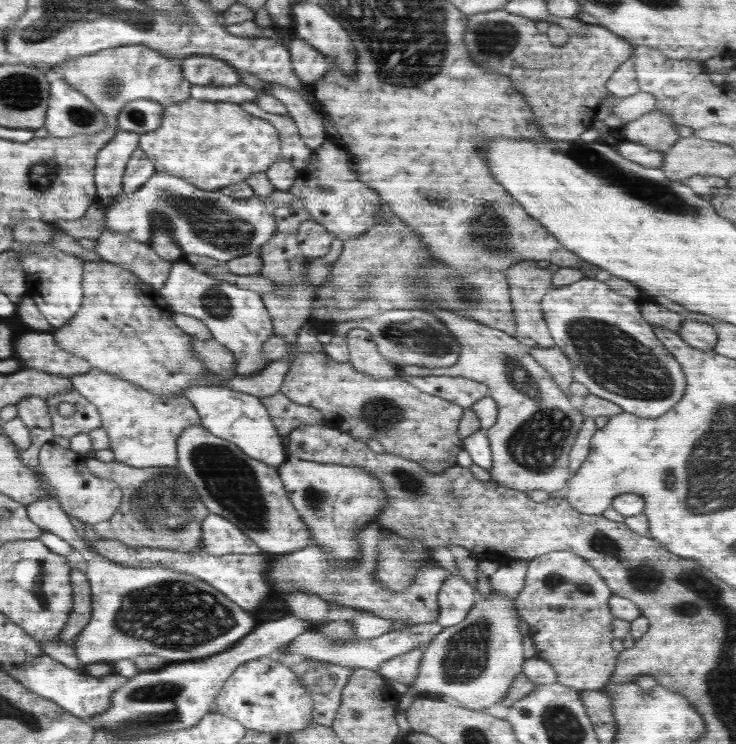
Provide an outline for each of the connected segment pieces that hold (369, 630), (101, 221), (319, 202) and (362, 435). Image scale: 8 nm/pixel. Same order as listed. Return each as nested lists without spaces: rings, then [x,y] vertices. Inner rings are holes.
[[[342,606],[342,612],[344,619],[352,623],[354,635],[358,639],[370,640],[390,632],[392,621],[388,618],[380,618],[380,616],[374,616],[370,612],[345,608],[344,606]]]
[[[101,202],[89,205],[84,216],[76,220],[58,219],[54,222],[56,228],[63,230],[75,239],[86,238],[96,241],[104,231],[106,224],[106,209]]]
[[[325,140],[313,152],[308,166],[297,173],[294,184],[287,191],[302,200],[304,209],[312,216],[312,222],[321,224],[341,241],[359,238],[374,228],[378,224],[378,210],[386,205],[376,191],[352,172],[349,154],[330,140]]]
[[[308,350],[296,356],[280,391],[295,403],[322,411],[327,426],[366,444],[373,438],[384,446],[386,453],[414,460],[430,473],[442,473],[456,465],[458,453],[463,449],[458,432],[465,408],[422,392],[405,380],[373,380],[354,371],[348,362],[334,361],[324,350]]]

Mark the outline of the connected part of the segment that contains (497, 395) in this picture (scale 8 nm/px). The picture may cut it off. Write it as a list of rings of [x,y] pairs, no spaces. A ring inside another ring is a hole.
[[[429,304],[423,308],[426,313],[434,316],[442,322],[452,336],[460,344],[460,356],[452,366],[442,368],[426,368],[419,366],[404,366],[403,376],[408,379],[417,377],[465,377],[476,382],[486,384],[488,394],[498,404],[498,416],[496,422],[485,429],[486,437],[490,443],[492,467],[489,473],[492,481],[500,486],[511,488],[520,492],[532,492],[532,490],[543,490],[545,495],[566,489],[566,485],[573,476],[569,470],[569,452],[576,442],[580,427],[584,423],[584,414],[570,405],[568,396],[558,387],[556,382],[548,375],[545,368],[542,368],[528,352],[529,347],[520,344],[515,337],[506,332],[492,328],[488,325],[478,323],[476,320],[459,316],[456,312]]]

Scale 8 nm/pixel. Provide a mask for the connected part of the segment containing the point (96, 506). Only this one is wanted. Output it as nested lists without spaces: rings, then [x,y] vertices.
[[[54,442],[43,444],[39,450],[41,473],[48,479],[50,489],[60,501],[62,510],[68,517],[82,523],[96,524],[110,521],[122,502],[121,488],[108,478],[98,478],[88,470],[85,455],[77,454],[70,448],[58,446]]]

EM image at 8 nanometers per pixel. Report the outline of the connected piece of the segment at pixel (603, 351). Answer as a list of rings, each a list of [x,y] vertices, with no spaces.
[[[580,280],[560,288],[551,288],[541,303],[542,313],[555,345],[572,364],[572,377],[590,394],[609,400],[624,412],[642,418],[656,418],[670,411],[686,389],[685,377],[678,361],[658,340],[653,327],[643,320],[638,301],[622,296],[598,280]]]

